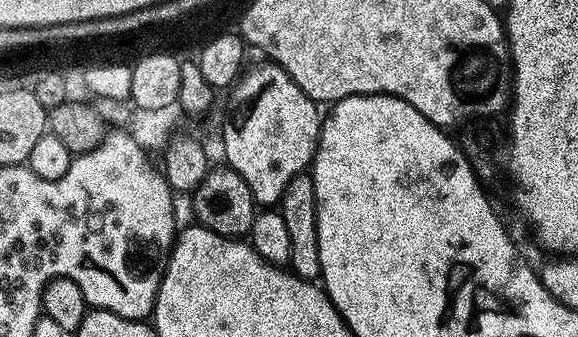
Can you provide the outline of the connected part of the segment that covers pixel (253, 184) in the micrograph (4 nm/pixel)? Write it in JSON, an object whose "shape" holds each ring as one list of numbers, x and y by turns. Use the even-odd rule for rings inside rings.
{"shape":[[264,63,255,65,250,72,248,69,232,85,229,113,221,124,221,148,225,151,224,163,247,182,254,201,273,206,280,201,287,182,312,165,323,116,317,113,318,101,299,90,279,65]]}

